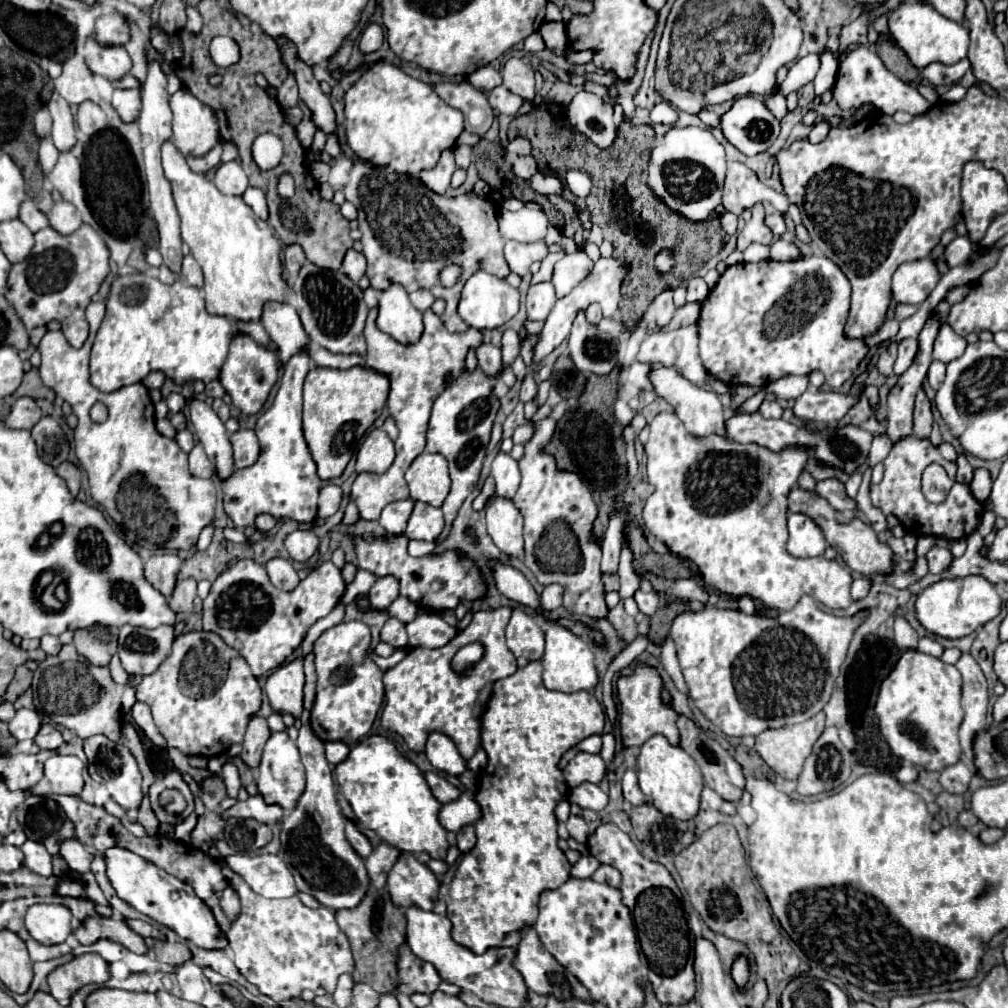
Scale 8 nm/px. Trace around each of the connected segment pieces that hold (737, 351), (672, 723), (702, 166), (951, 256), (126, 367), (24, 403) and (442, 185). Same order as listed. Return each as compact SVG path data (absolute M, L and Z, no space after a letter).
M821 254L793 262L761 260L757 264L735 264L721 274L717 286L703 300L699 316L701 360L709 374L729 386L767 386L769 382L789 374L809 374L813 370L821 370L827 384L839 388L853 376L859 362L867 354L863 340L847 340L843 336L847 314L849 280L835 262Z
M637 666L633 676L619 678L617 682L617 696L621 702L621 736L625 746L639 748L647 738L653 734L663 734L671 744L679 744L679 732L677 732L677 718L679 714L667 706L661 700L661 678L657 676L655 670L647 666Z
M671 128L651 152L649 188L667 202L673 212L689 220L705 220L721 204L725 180L725 150L705 128Z
M957 236L947 248L945 248L945 258L949 266L961 266L967 262L969 252L973 250L973 244L965 236Z
M143 272L117 276L109 286L109 296L105 300L107 312L97 330L91 348L91 384L101 392L115 392L123 386L143 382L149 372L163 372L175 384L185 382L205 382L209 384L219 376L221 364L225 362L229 340L235 334L235 326L225 316L213 316L205 310L205 300L199 288L175 282L171 286L151 278Z
M17 398L11 406L11 414L5 418L5 424L9 428L31 430L41 420L41 416L43 412L33 398Z
M447 148L445 152L441 152L441 158L439 158L437 166L431 168L431 170L423 170L423 172L419 174L419 180L421 180L427 188L431 188L433 192L445 194L447 188L449 188L449 180L451 180L451 176L453 176L455 168L457 168L457 166L455 166L455 160L453 160L453 150Z

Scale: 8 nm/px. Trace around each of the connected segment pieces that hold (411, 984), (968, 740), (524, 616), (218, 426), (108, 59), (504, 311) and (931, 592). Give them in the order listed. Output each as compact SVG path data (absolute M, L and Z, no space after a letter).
M403 944L399 948L399 984L397 990L403 994L415 994L415 992L423 992L423 994L433 994L437 990L437 984L441 982L437 970L419 960L407 944Z
M963 654L955 668L961 672L963 678L963 694L961 694L961 708L965 712L961 728L959 728L959 738L961 738L961 748L963 748L963 760L971 766L973 762L973 738L975 734L985 730L987 722L987 702L989 702L989 692L987 692L987 682L985 676L979 668L979 664L971 658L971 654Z
M513 608L505 634L507 646L515 656L523 656L527 660L541 660L545 646L545 632L535 622L533 616L523 612L521 608Z
M193 400L189 408L191 408L191 422L195 426L195 434L199 436L199 442L203 444L209 460L215 464L219 480L225 482L235 472L233 448L225 424L219 420L213 408L201 400Z
M93 34L85 42L85 62L91 72L101 74L109 80L125 76L131 68L131 58L123 46L101 48L101 44L97 44L97 36Z
M483 270L475 272L463 286L461 300L459 300L459 316L477 330L493 330L497 326L503 326L509 322L520 308L520 295L517 288L507 284L505 280L487 274Z
M965 576L939 580L925 588L915 602L919 622L933 634L943 638L961 638L971 634L975 628L987 624L1001 610L1001 598L995 586L983 576Z

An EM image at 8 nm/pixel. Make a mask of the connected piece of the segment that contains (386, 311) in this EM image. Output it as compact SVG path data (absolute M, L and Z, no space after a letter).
M391 284L381 292L377 328L401 344L415 344L421 340L425 330L423 314L409 302L403 286Z

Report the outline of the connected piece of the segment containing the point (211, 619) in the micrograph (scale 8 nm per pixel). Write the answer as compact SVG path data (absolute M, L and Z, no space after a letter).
M239 560L237 564L233 564L233 568L225 570L213 582L209 596L203 600L203 630L219 634L225 640L225 644L235 648L247 660L253 674L261 676L269 670L279 668L285 662L285 658L291 656L295 648L299 648L299 644L307 636L307 630L339 604L343 592L345 592L345 582L341 578L341 570L335 568L333 562L321 564L305 580L301 580L301 584L295 590L283 592L271 584L269 574L261 564L257 564L255 560Z

